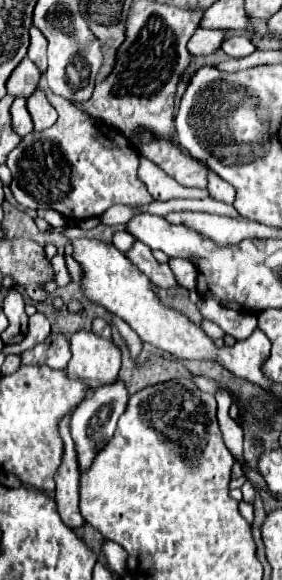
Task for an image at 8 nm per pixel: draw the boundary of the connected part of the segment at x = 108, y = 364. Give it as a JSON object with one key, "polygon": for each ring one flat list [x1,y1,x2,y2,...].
{"polygon":[[77,332,71,336,71,354,65,370,71,380,83,380,89,388,99,388,117,380,121,352,111,340,91,332]]}

